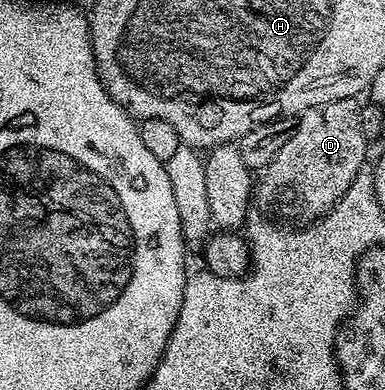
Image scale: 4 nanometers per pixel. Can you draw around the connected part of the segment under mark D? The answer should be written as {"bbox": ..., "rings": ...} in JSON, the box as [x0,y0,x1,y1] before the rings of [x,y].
{"bbox":[256,99,368,225],"rings":[[[341,99],[313,107],[297,116],[288,141],[280,145],[280,153],[272,157],[272,161],[265,171],[261,172],[256,183],[256,203],[267,211],[263,211],[267,216],[290,225],[305,225],[328,214],[336,205],[336,201],[344,197],[348,185],[352,185],[352,181],[356,181],[356,177],[367,166],[368,140],[360,129],[360,107],[356,104],[354,99]]]}

